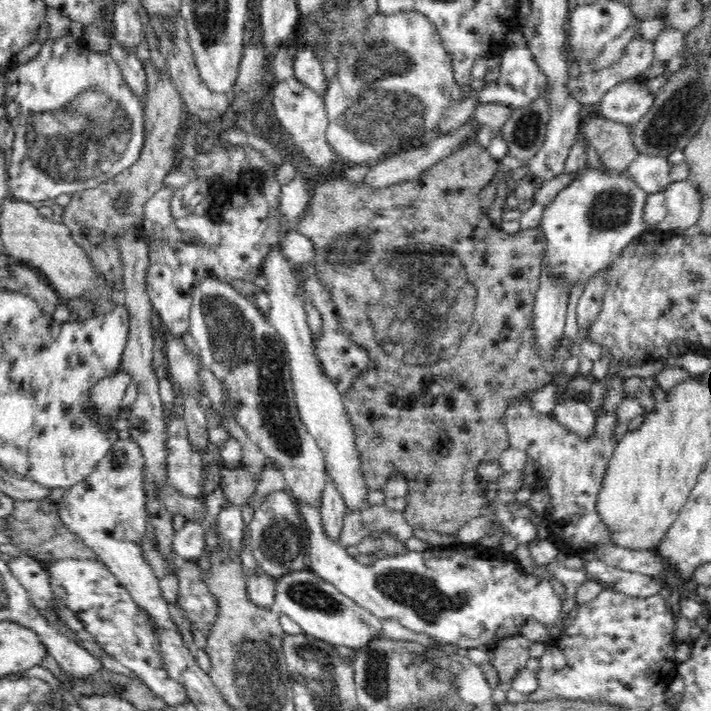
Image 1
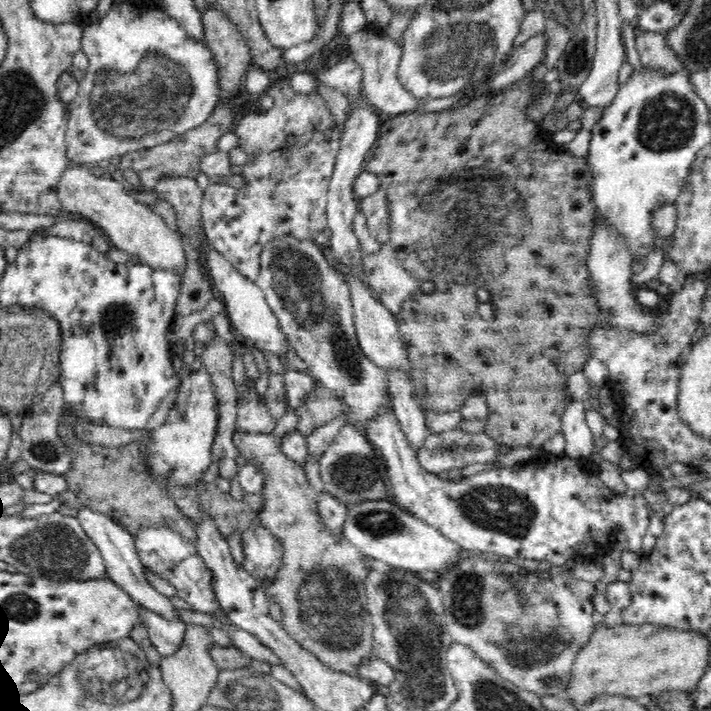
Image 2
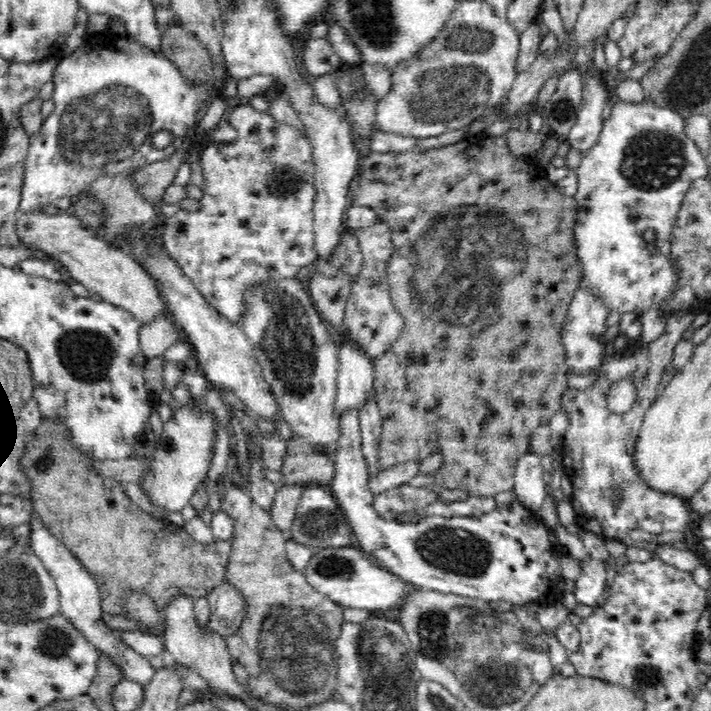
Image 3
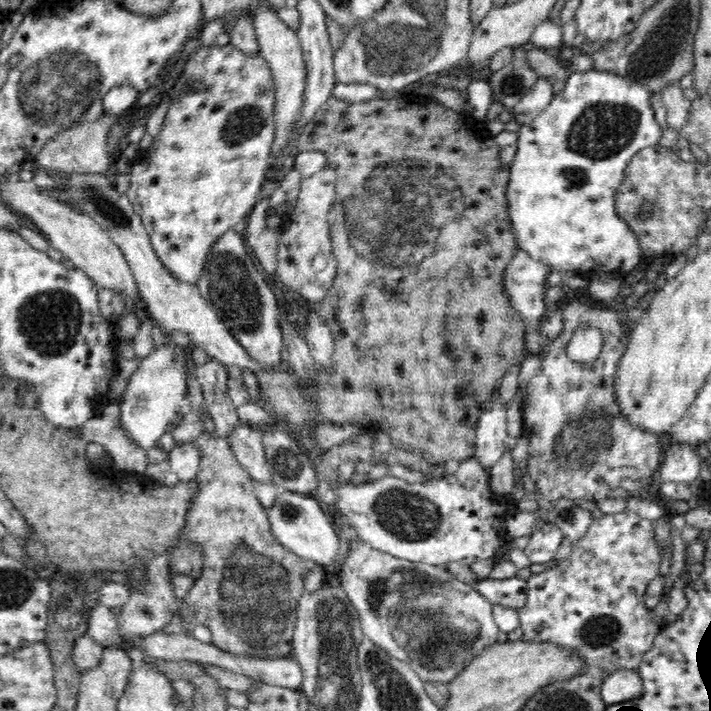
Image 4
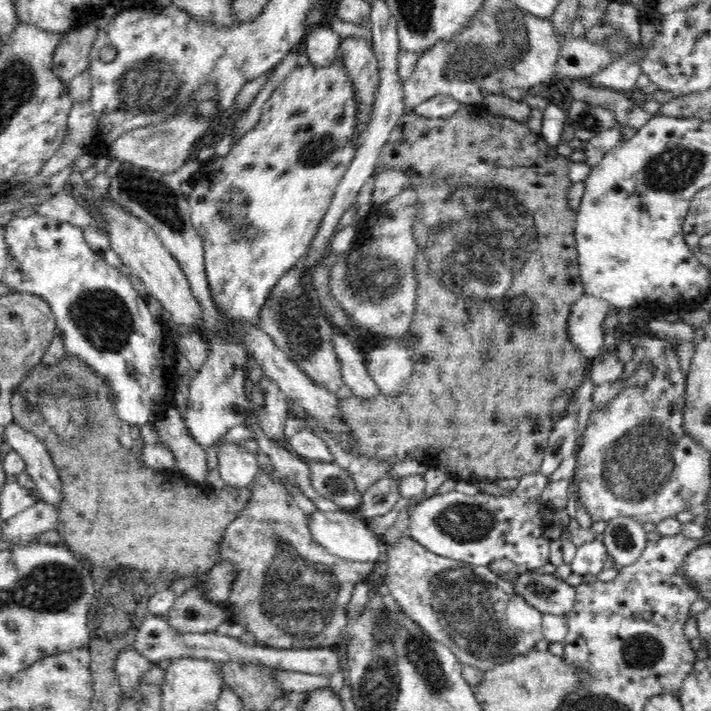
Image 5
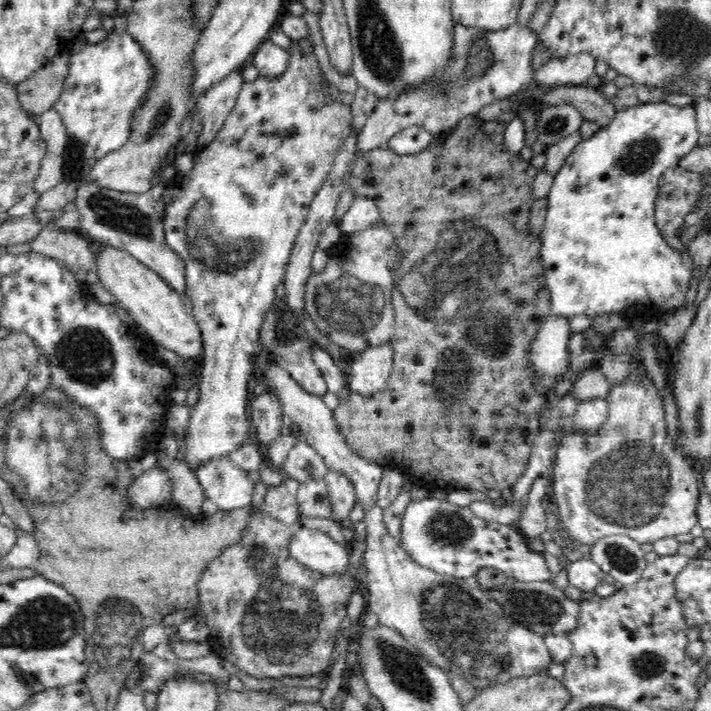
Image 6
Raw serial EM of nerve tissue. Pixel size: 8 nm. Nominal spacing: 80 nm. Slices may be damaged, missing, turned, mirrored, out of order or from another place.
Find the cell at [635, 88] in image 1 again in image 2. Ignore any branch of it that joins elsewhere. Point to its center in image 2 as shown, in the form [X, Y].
[662, 17]

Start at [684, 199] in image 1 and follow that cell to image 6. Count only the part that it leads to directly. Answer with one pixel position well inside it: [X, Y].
[710, 115]

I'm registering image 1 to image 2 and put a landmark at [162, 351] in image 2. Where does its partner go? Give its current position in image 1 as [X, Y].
[95, 411]

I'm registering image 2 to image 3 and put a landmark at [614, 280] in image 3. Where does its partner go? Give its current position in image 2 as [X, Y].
[625, 241]

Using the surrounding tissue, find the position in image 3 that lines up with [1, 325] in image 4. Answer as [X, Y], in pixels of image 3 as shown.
[33, 354]

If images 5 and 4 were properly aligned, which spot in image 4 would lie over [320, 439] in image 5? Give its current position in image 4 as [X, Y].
[265, 405]

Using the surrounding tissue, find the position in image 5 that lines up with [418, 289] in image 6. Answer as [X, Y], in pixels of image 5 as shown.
[449, 249]

